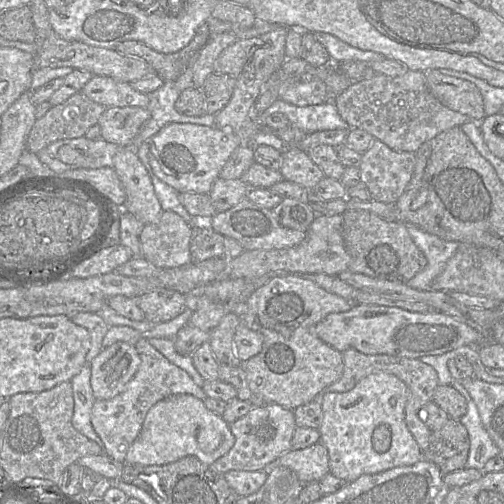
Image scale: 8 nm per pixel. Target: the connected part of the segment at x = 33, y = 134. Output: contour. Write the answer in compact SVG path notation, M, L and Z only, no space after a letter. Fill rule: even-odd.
M81 91L75 93L36 119L26 141L26 150L36 154L57 140L85 136L105 110L106 107L90 100Z

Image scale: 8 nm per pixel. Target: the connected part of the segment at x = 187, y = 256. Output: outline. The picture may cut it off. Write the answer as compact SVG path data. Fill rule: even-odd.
M163 211L158 224L145 224L140 234L142 256L160 269L171 269L191 263L190 241L194 225L173 211Z

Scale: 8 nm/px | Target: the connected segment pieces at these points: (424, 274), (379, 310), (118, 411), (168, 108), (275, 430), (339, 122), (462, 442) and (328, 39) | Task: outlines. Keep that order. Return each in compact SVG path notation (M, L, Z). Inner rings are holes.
M405 223L407 230L416 244L427 258L427 266L415 277L404 283L406 286L423 291L431 291L434 279L443 271L448 260L458 249L460 242L444 241L429 234L411 223Z
M353 304L347 312L328 314L316 324L315 331L323 342L339 352L353 348L368 355L406 358L440 355L461 346L484 344L484 337L478 331L446 314L435 311L413 313L369 304Z
M141 337L134 345L139 356L140 365L125 389L108 400L95 400L91 409L91 424L105 445L107 455L124 463L128 448L139 435L144 419L156 403L177 394L190 394L201 400L207 398L202 387L180 367L170 362L146 337Z
M192 66L187 67L176 80L164 82L160 88L148 95L149 104L147 109L150 112L150 118L141 128L132 144L127 146L129 149L134 150L137 154L140 144L149 142L153 135L170 123L215 126L215 115L205 113L202 116L187 116L178 112L175 108L175 102L181 92L193 87L192 77L193 68Z
M278 404L254 405L243 417L230 424L235 443L230 451L212 465L225 474L231 470L259 471L269 469L278 458L291 450L291 441L296 429L293 410Z
M276 99L262 114L257 116L257 119L263 125L263 119L276 112L285 115L291 127L296 127L307 134L348 127L338 113L334 102L299 107Z
M448 419L439 430L430 434L428 448L422 452L422 458L434 463L443 474L463 469L469 452L469 437L466 428L459 420Z
M316 32L313 35L326 48L332 63L347 61L364 61L370 63L385 58L382 54L350 46L328 33Z

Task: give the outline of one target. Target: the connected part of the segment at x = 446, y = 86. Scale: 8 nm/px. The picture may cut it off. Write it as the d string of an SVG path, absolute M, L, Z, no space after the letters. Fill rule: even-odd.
M430 70L426 72L426 84L444 106L466 115L469 120L480 122L486 117L483 97L473 83Z

